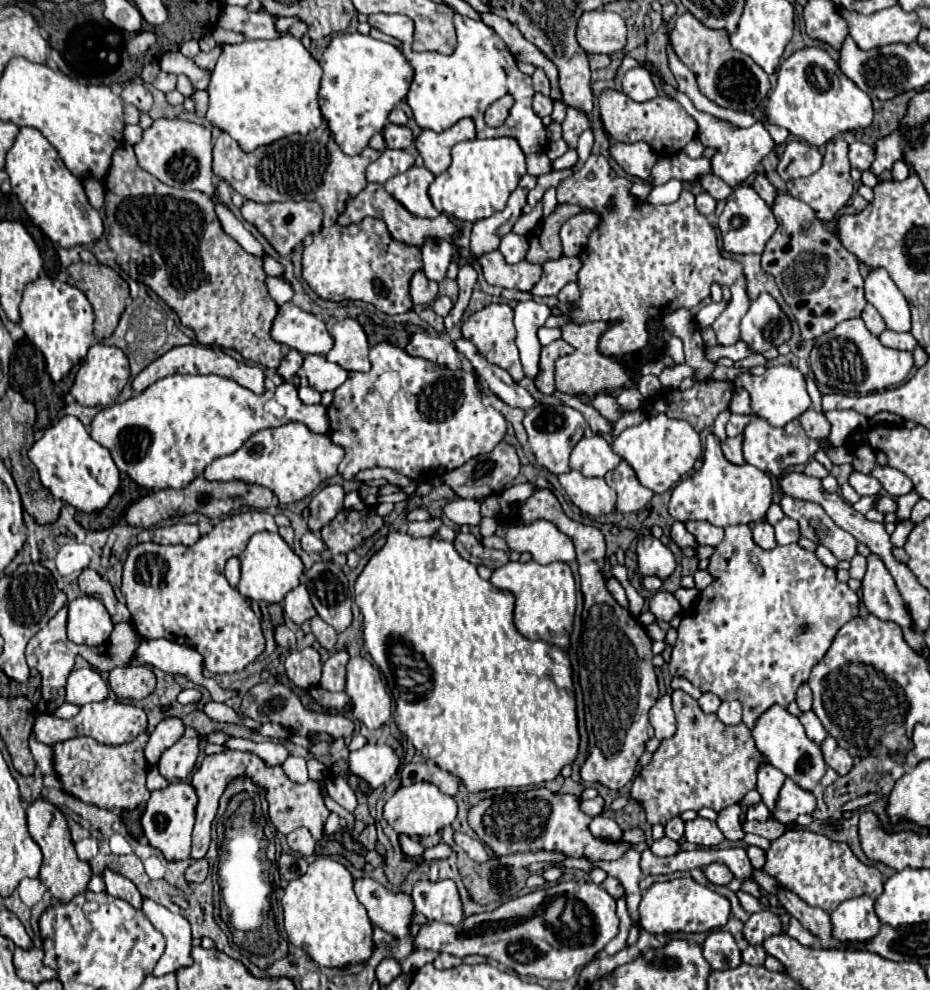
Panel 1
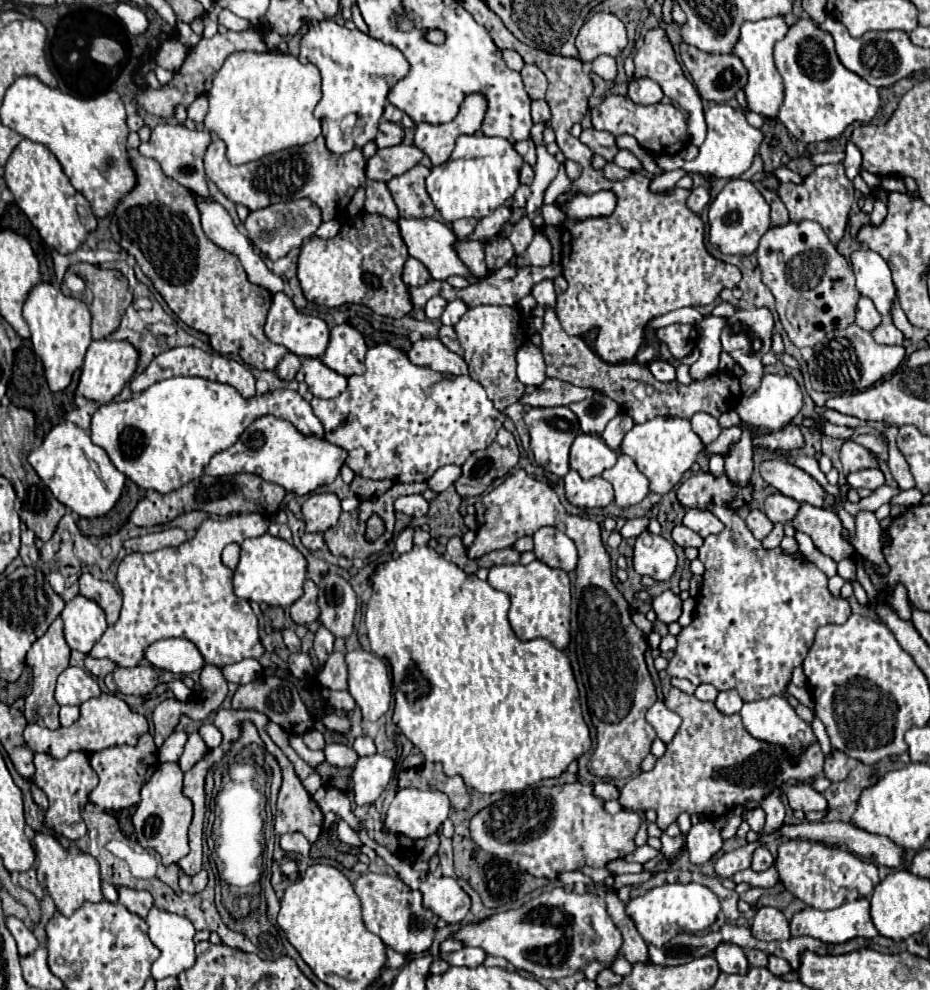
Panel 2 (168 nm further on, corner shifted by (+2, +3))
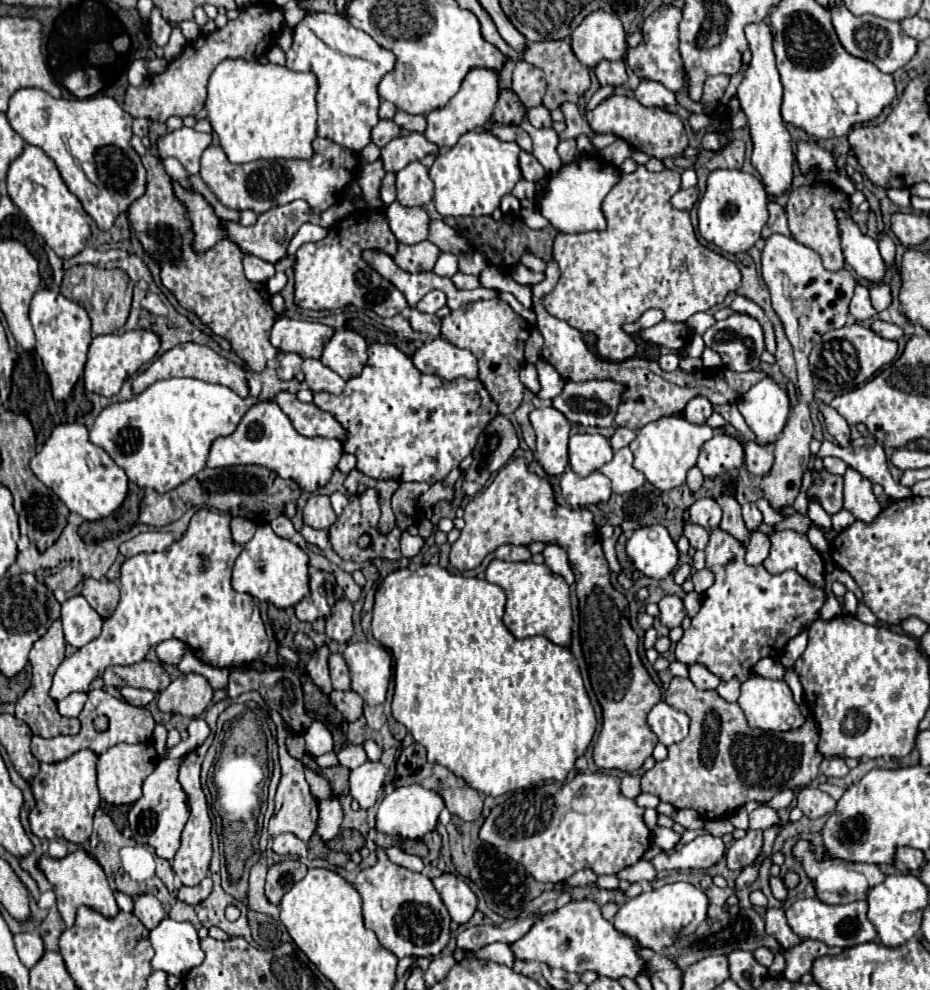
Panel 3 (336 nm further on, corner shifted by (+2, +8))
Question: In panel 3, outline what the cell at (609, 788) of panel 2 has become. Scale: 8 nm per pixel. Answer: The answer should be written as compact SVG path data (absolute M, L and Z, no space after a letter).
M626 775L622 777L622 783L620 783L620 791L624 797L628 799L634 799L638 793L640 793L640 775Z

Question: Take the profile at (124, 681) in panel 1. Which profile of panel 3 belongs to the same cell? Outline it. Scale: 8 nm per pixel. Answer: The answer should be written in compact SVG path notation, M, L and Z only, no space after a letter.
M140 661L136 665L108 667L103 676L105 686L122 688L125 686L150 691L164 691L170 685L170 677L158 661Z

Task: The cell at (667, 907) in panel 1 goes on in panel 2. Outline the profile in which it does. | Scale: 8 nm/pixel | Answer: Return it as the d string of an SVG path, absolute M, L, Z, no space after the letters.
M664 884L648 890L644 896L632 898L626 906L626 914L636 924L640 936L652 946L664 946L680 932L700 932L708 928L720 912L718 896L702 884Z

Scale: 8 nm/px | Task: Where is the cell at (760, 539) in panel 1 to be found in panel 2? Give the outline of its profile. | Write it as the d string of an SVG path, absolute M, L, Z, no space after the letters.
M756 508L750 510L750 514L746 516L746 526L754 534L754 538L758 538L758 540L766 538L774 528L774 524L768 520L768 516Z

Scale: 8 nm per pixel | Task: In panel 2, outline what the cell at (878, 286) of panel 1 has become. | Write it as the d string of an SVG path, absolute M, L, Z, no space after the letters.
M860 248L850 254L850 264L856 274L856 288L868 296L882 316L890 316L896 288L884 258L870 248Z

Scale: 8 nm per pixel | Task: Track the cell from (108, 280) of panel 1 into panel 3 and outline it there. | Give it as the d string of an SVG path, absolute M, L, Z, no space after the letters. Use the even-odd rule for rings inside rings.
M78 265L72 270L68 270L62 281L64 285L64 296L72 301L76 301L84 307L92 319L92 335L104 335L104 333L116 333L124 323L126 323L132 303L133 290L135 284L128 279L128 275L122 269L98 269L94 265ZM80 280L91 289L90 296L76 296L86 292L85 287L80 284Z

